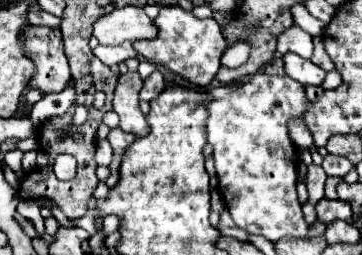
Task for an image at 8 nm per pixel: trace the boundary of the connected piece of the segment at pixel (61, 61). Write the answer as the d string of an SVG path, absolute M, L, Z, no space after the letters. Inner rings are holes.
M27 26L27 30L21 32L21 38L25 56L35 64L35 74L29 86L43 90L43 94L61 92L71 82L61 30L49 26Z

